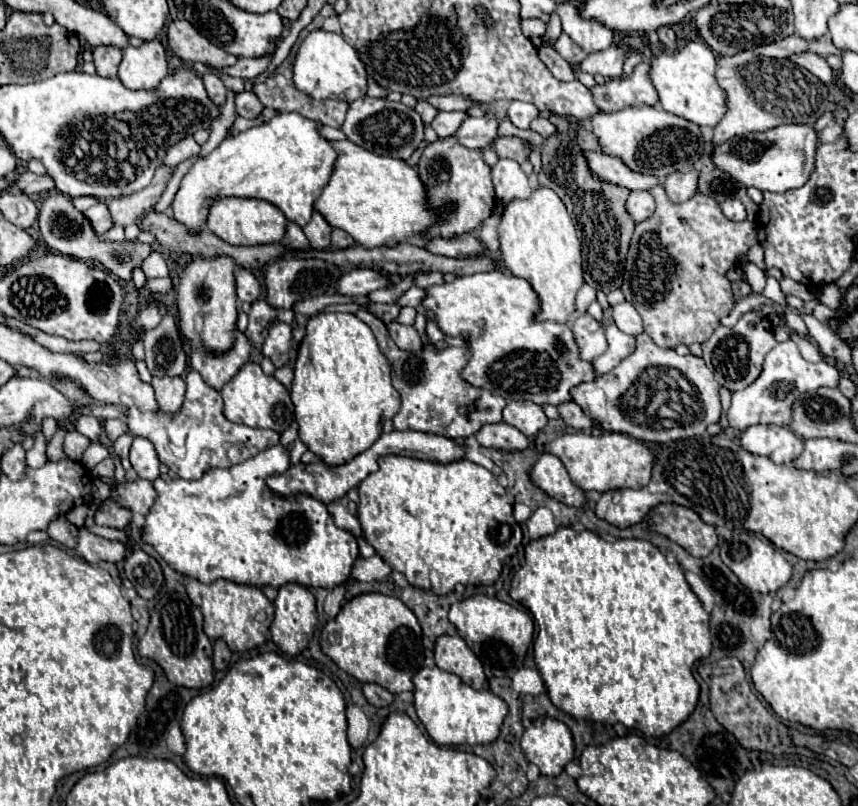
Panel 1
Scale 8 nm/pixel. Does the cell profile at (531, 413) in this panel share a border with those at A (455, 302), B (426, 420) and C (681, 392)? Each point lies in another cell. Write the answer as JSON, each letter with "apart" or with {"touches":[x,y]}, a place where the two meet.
{"A":{"touches":[526,400]},"B":{"touches":[503,410]},"C":"apart"}

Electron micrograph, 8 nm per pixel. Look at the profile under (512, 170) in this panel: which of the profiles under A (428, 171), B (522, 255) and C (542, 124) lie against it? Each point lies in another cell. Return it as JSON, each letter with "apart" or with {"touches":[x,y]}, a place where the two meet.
{"A":{"touches":[492,184]},"B":{"touches":[521,199]},"C":"apart"}

